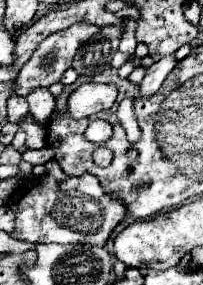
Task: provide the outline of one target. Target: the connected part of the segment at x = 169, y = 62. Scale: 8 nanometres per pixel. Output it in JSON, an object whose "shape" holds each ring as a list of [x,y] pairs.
{"shape":[[[168,55],[168,57],[156,61],[154,65],[150,65],[150,67],[146,69],[146,75],[144,75],[142,83],[140,83],[140,95],[142,95],[142,97],[152,97],[152,95],[156,95],[158,89],[162,87],[162,83],[164,83],[164,79],[168,77],[168,73],[170,73],[174,67],[176,67],[174,55]]]}

